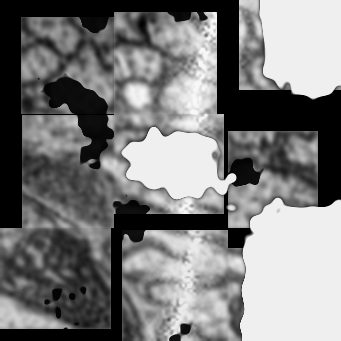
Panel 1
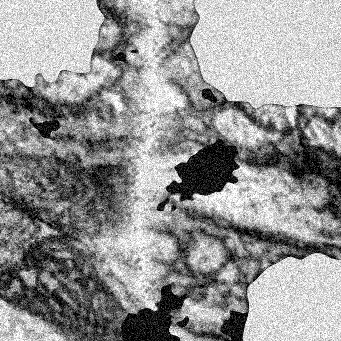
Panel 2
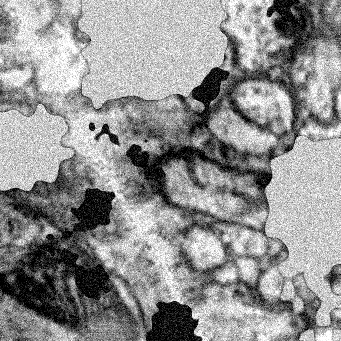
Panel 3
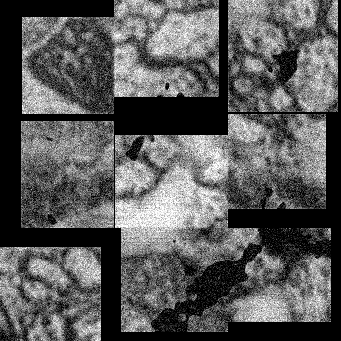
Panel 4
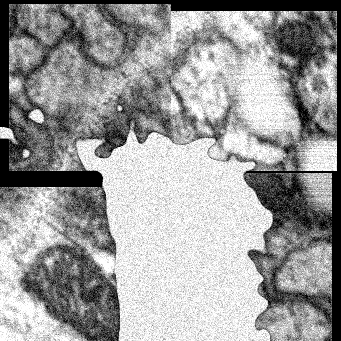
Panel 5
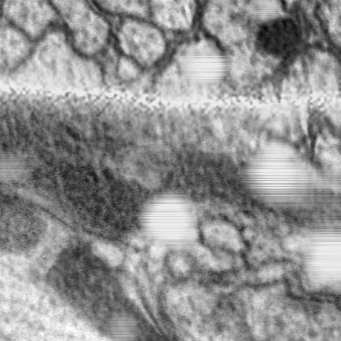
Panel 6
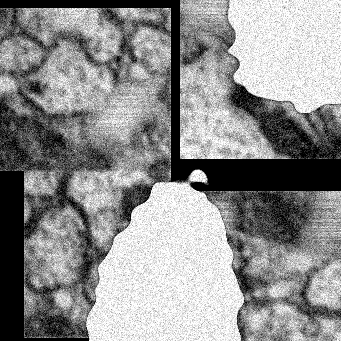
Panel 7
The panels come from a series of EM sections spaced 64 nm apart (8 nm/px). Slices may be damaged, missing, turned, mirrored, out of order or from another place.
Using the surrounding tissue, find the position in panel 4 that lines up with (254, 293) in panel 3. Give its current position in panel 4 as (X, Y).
(137, 55)

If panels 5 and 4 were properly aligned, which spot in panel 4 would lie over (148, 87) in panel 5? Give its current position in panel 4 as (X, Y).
(246, 90)

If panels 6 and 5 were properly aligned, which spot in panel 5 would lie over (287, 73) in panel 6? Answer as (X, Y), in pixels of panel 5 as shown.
(303, 74)

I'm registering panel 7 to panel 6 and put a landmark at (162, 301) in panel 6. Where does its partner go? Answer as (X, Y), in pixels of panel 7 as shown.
(329, 118)

